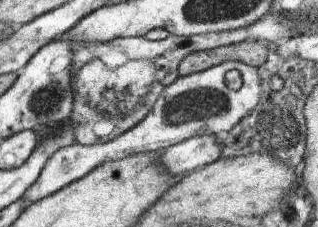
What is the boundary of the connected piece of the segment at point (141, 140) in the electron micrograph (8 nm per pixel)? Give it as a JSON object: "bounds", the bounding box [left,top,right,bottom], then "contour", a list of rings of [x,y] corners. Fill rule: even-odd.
{"bounds":[22,61,267,208],"contour":[[[226,61],[206,69],[204,72],[176,79],[172,85],[162,89],[163,96],[156,101],[152,111],[148,111],[144,120],[128,132],[119,135],[112,141],[90,146],[75,142],[73,145],[57,150],[47,162],[43,172],[40,173],[39,180],[22,197],[25,201],[25,208],[44,197],[52,196],[74,181],[88,176],[88,173],[106,161],[117,161],[138,153],[164,151],[172,145],[195,136],[217,135],[220,131],[230,131],[234,125],[243,121],[243,117],[248,117],[256,105],[262,103],[266,87],[267,82],[262,81],[258,68],[238,61]],[[230,71],[238,71],[238,75],[242,79],[240,89],[230,89],[226,85],[226,73],[230,73]]]}

